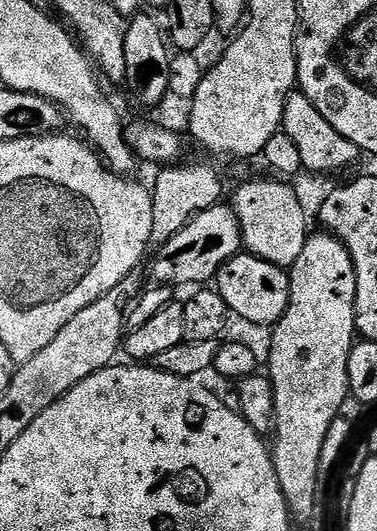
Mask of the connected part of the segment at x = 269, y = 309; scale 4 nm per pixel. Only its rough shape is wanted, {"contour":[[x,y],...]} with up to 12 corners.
{"contour":[[246,251],[213,285],[228,310],[273,327],[289,307],[288,270]]}

